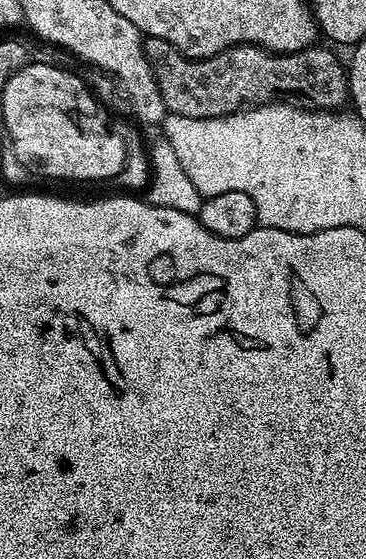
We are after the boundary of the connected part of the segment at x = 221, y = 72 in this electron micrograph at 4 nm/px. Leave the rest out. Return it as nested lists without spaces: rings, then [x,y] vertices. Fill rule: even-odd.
[[[151,37],[144,39],[144,52],[152,67],[162,93],[164,109],[168,115],[181,115],[195,119],[226,117],[250,107],[265,107],[267,103],[298,101],[299,106],[317,111],[334,111],[349,102],[346,63],[339,59],[333,48],[313,45],[301,51],[267,51],[264,47],[231,47],[209,59],[188,59],[166,41]]]

